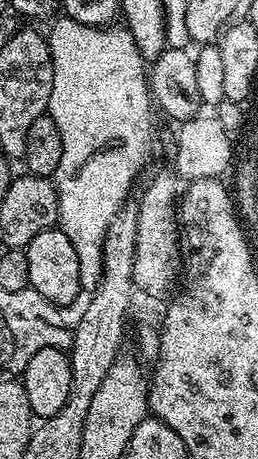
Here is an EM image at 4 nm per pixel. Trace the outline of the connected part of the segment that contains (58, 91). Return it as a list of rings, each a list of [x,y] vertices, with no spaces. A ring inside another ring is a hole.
[[[60,16],[51,23],[51,26],[52,31],[47,31],[46,37],[52,63],[54,64],[54,88],[50,92],[46,113],[54,120],[54,124],[58,124],[58,132],[62,132],[62,160],[58,160],[58,168],[54,175],[56,195],[60,201],[58,228],[62,232],[66,232],[66,237],[70,240],[70,244],[74,244],[74,252],[78,252],[78,276],[80,277],[81,287],[95,288],[100,282],[104,268],[102,252],[104,251],[106,232],[110,228],[116,213],[129,201],[128,193],[131,192],[132,185],[136,182],[136,177],[143,172],[144,165],[148,162],[148,153],[152,150],[152,110],[154,114],[154,103],[148,84],[146,59],[138,52],[138,48],[134,44],[134,36],[130,36],[130,32],[123,25],[91,26],[90,24],[78,24],[78,20],[67,16]]]

